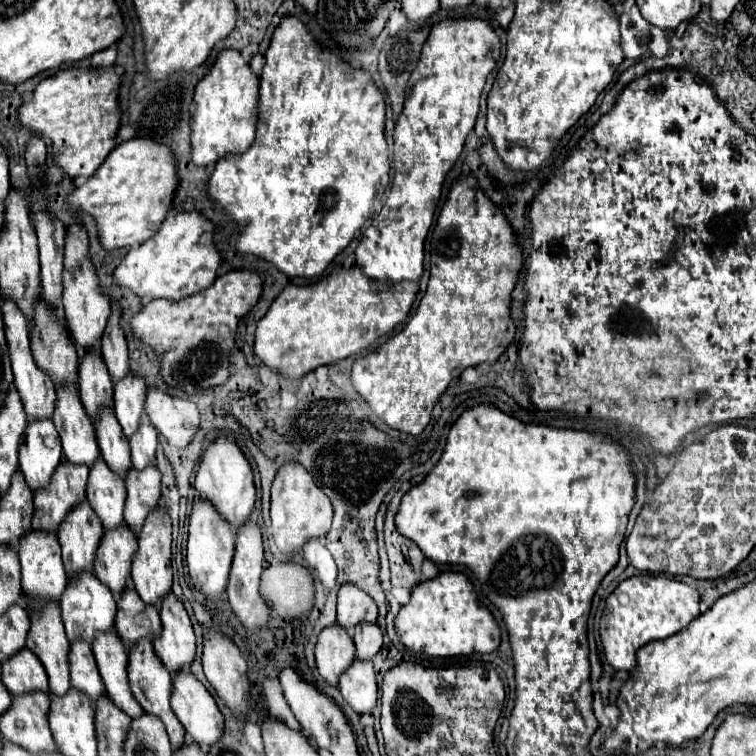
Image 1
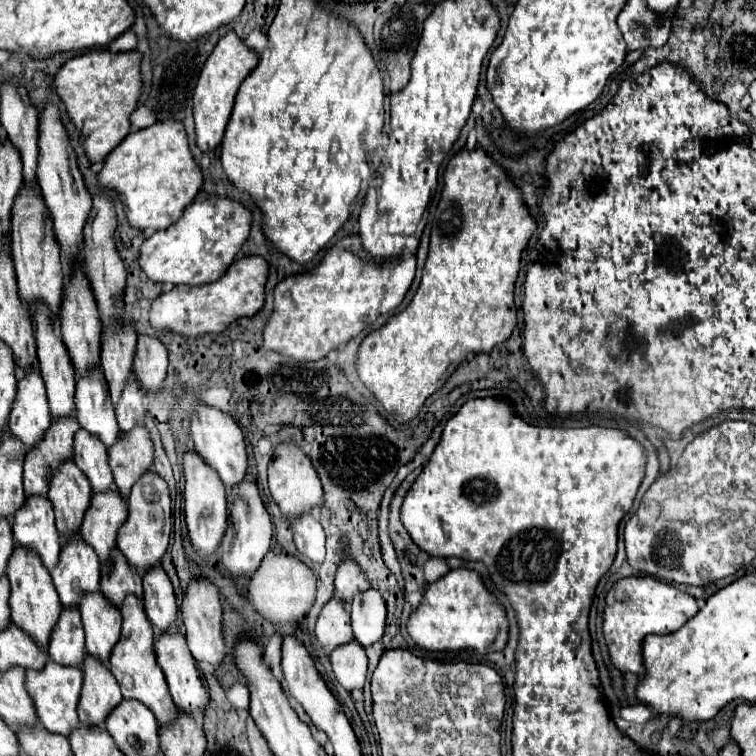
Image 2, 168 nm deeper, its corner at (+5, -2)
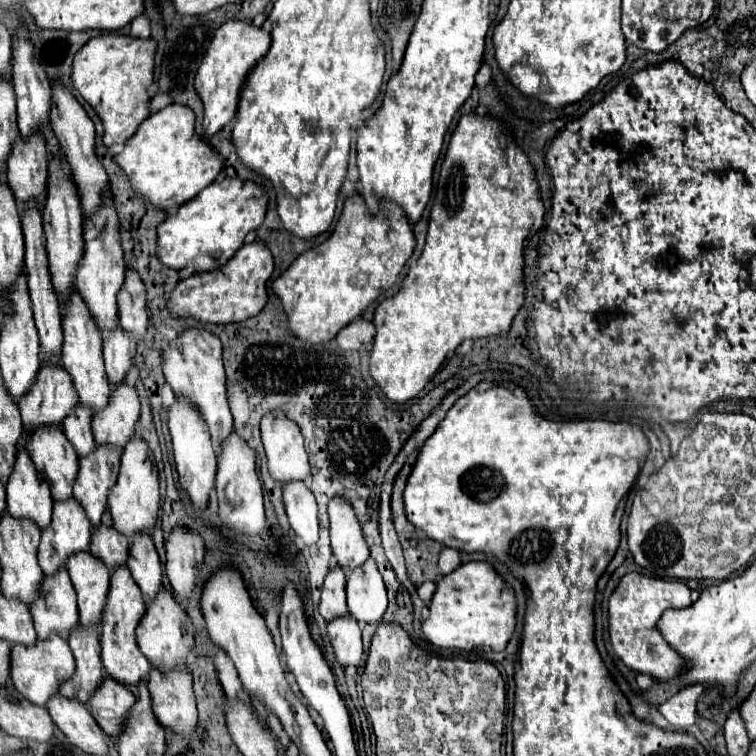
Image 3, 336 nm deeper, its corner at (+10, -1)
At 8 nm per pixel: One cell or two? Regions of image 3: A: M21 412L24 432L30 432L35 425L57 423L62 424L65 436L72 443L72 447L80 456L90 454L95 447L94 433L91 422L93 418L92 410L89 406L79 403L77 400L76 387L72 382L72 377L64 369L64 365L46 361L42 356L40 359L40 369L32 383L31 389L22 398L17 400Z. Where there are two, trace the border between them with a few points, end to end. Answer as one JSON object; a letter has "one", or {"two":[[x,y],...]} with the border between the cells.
{"A":{"two":[[78,403],[71,408],[61,423]]}}

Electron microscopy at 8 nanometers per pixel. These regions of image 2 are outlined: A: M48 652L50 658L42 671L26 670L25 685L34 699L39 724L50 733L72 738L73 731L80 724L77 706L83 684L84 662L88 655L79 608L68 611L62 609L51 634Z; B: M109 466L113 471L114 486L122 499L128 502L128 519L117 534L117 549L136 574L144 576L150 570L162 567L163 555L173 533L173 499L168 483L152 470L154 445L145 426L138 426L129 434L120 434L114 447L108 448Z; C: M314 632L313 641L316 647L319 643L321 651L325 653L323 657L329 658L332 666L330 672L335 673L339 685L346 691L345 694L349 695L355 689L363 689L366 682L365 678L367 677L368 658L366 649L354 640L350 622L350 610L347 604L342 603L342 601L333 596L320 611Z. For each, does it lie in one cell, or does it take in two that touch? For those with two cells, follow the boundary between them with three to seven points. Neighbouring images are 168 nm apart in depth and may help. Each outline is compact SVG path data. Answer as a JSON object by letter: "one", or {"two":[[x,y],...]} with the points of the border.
{"A":{"two":[[49,659],[65,666],[73,666],[82,671]]},"B":{"two":[[151,469],[131,487],[127,500]]},"C":{"two":[[353,640],[339,645],[329,657]]}}

